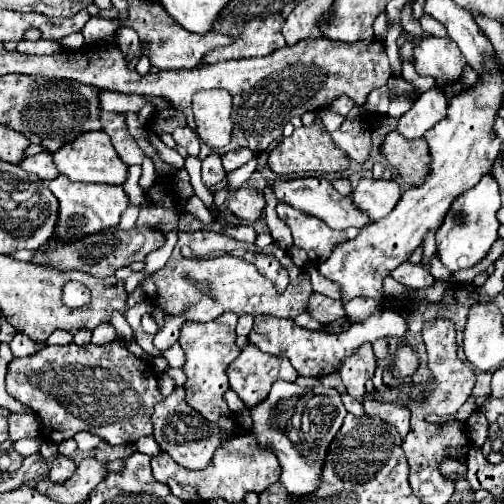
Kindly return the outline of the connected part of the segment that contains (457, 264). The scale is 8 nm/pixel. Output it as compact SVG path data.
M490 174L482 176L482 180L474 188L470 188L468 192L464 192L454 200L452 208L444 218L444 224L436 232L440 260L450 272L472 268L488 254L490 246L498 238L498 226L500 226L496 218L498 208L500 208L498 182Z

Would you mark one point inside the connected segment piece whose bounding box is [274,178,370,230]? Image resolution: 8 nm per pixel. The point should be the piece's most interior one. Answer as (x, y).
(316, 196)

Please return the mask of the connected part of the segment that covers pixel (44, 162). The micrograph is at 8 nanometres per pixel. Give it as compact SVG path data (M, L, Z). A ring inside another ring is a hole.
M40 152L36 156L24 158L20 162L20 168L24 168L26 172L38 174L42 180L52 180L58 176L58 170L56 170L56 164L54 164L50 152Z

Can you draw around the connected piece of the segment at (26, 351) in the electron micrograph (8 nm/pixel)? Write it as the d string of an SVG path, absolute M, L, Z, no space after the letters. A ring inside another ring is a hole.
M16 333L9 343L14 357L26 357L36 352L37 343L23 333Z

